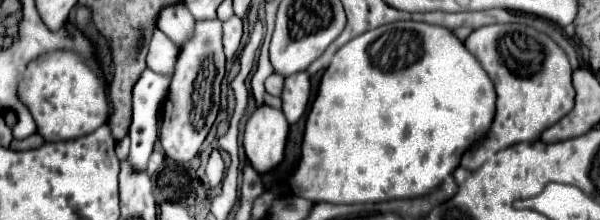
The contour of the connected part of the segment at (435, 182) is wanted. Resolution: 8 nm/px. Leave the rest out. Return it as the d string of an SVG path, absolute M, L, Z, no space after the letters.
M397 21L391 25L377 27L373 31L367 31L355 39L351 39L347 45L343 45L331 65L327 67L319 93L311 105L311 111L307 115L307 125L305 125L305 137L303 137L303 153L297 171L291 177L291 189L295 195L305 197L313 203L381 203L381 201L393 201L393 199L415 199L415 197L425 197L431 191L435 191L453 171L459 167L461 155L479 139L485 137L489 131L493 117L495 117L495 103L497 103L497 93L493 87L493 81L481 69L481 63L465 49L465 43L449 29L441 25L429 25L429 23L417 23L417 21Z

